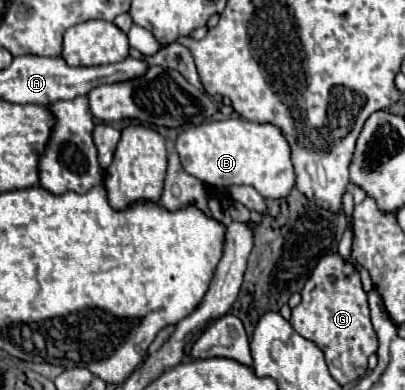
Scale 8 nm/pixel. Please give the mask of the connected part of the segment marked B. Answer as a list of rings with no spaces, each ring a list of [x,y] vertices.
[[[244,118],[206,122],[182,132],[178,136],[176,150],[180,154],[182,168],[214,188],[252,186],[264,198],[280,200],[286,198],[296,184],[290,144],[274,124],[258,124]]]

